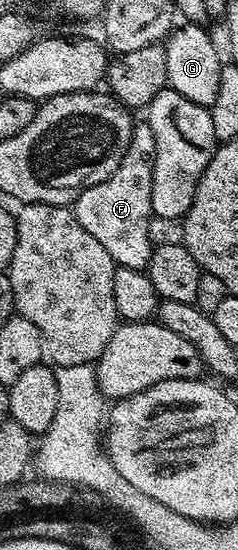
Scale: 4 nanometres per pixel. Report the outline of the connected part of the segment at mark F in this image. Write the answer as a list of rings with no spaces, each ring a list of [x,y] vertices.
[[[146,120],[132,129],[131,147],[125,152],[117,172],[101,184],[93,184],[73,204],[81,228],[93,236],[109,252],[116,266],[146,271],[153,241],[151,242],[151,201],[153,200],[153,164],[157,156],[157,140],[153,140],[153,128]]]

